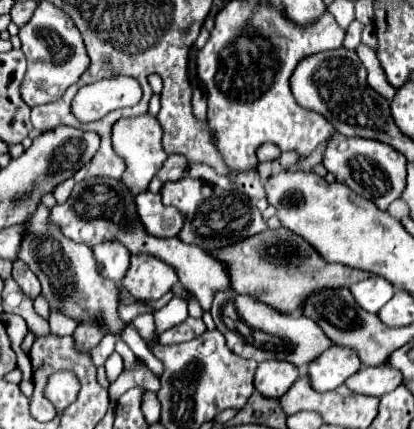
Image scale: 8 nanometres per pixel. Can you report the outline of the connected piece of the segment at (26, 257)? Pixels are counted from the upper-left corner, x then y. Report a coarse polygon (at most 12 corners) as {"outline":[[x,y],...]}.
{"outline":[[30,218],[18,258],[50,312],[120,336],[118,284],[88,246]]}

